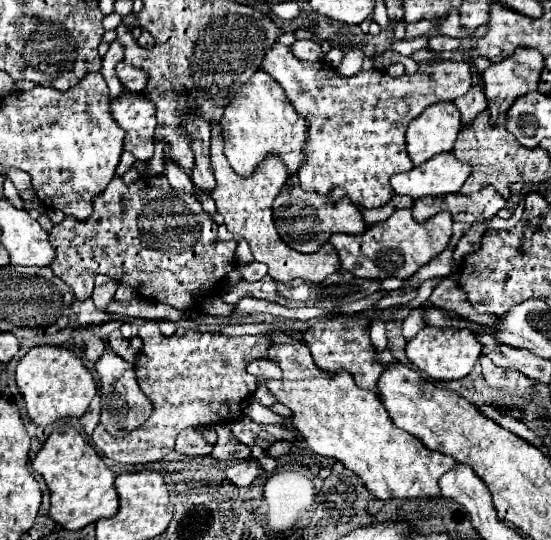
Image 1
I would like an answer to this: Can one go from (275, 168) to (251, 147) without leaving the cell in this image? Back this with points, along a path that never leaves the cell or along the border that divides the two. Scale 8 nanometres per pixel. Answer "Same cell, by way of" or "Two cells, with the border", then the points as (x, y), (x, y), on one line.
Two cells, with the border (219, 122), (224, 135), (224, 154), (230, 166), (240, 176), (250, 176), (254, 168), (268, 154), (278, 154), (286, 163), (289, 175)

